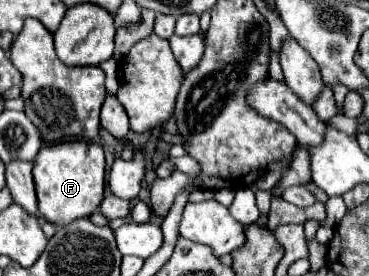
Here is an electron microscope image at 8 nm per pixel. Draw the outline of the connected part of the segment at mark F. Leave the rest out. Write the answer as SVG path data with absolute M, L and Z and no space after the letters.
M67 142L41 148L35 158L33 180L37 190L39 214L57 226L89 218L105 198L105 154L95 142Z

